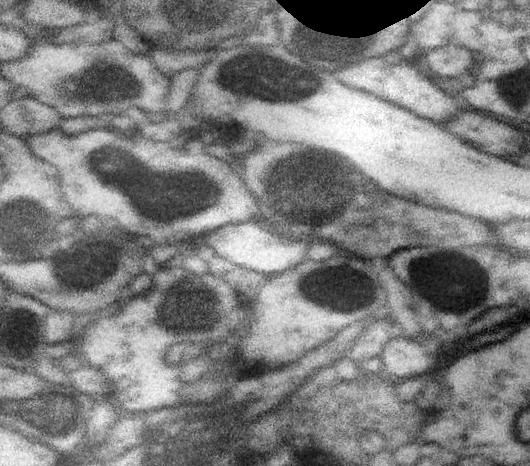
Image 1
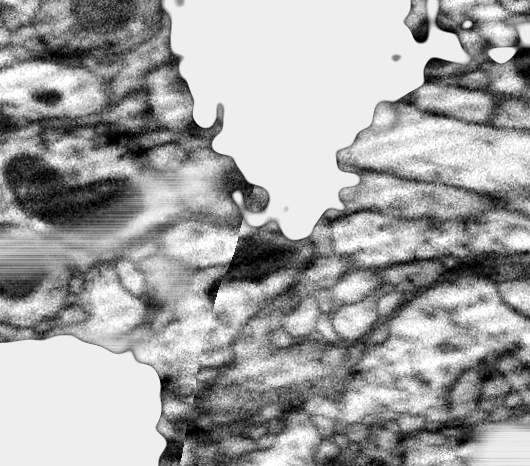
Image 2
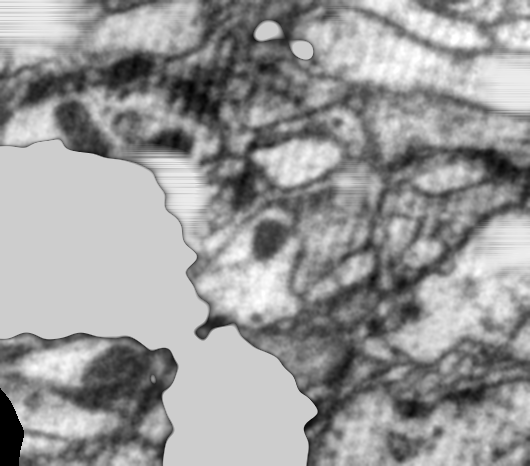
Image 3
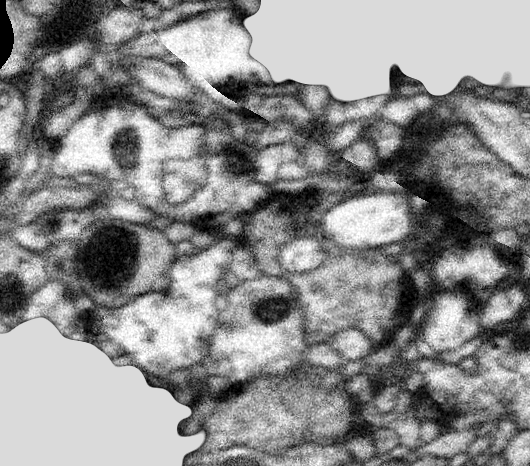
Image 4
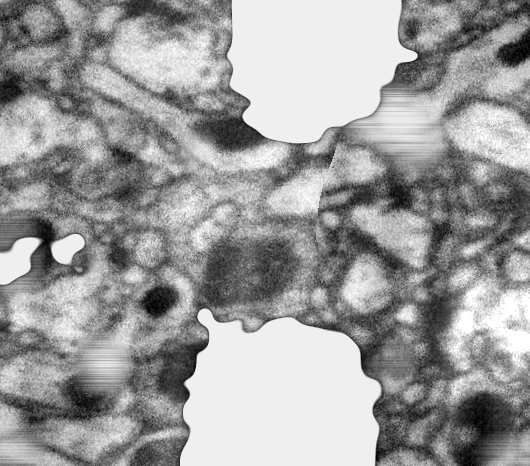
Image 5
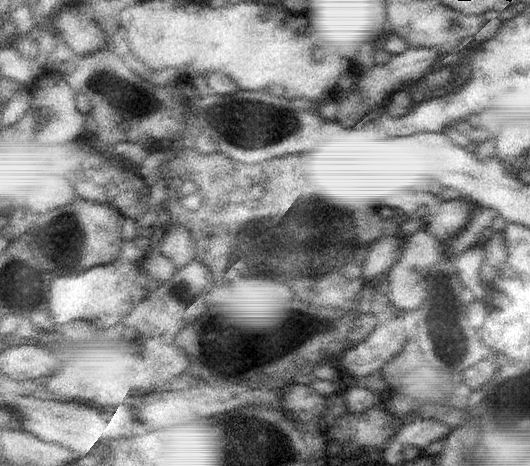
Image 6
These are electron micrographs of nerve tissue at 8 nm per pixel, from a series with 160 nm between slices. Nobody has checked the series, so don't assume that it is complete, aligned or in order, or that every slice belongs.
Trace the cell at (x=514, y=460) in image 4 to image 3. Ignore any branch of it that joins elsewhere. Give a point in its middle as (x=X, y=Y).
(x=529, y=344)

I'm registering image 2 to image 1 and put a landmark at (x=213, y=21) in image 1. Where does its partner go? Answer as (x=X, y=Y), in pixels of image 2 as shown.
(x=117, y=26)

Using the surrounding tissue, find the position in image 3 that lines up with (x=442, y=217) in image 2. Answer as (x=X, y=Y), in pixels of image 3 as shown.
(x=491, y=145)

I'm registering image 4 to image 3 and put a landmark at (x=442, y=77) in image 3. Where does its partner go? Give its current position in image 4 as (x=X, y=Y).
(x=460, y=144)

